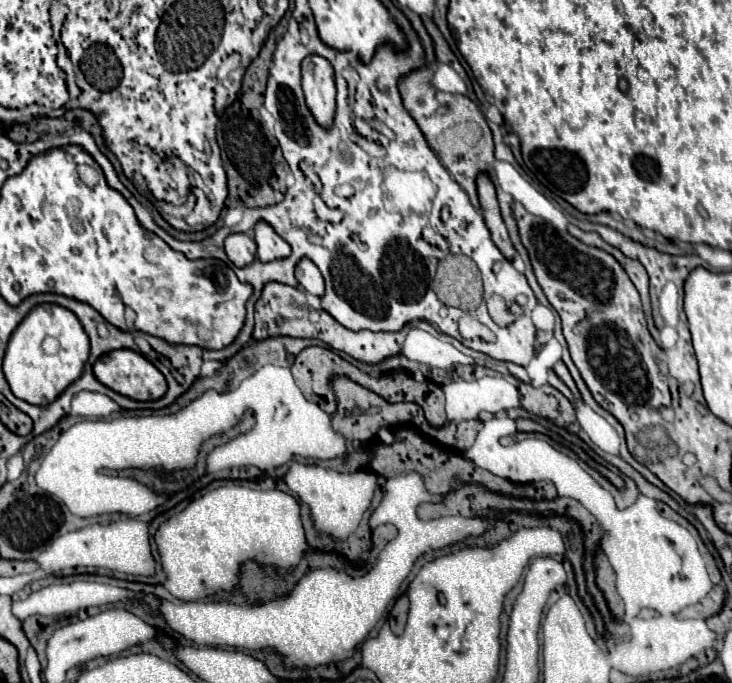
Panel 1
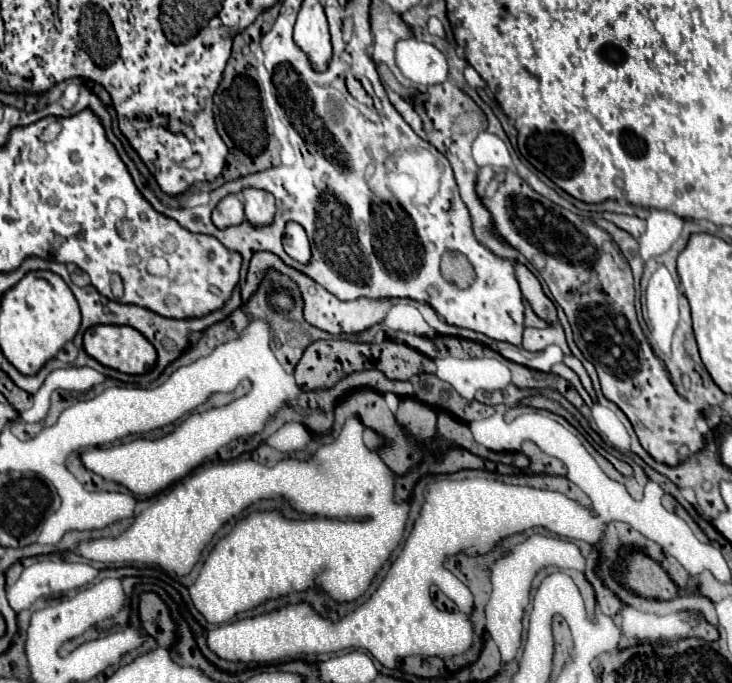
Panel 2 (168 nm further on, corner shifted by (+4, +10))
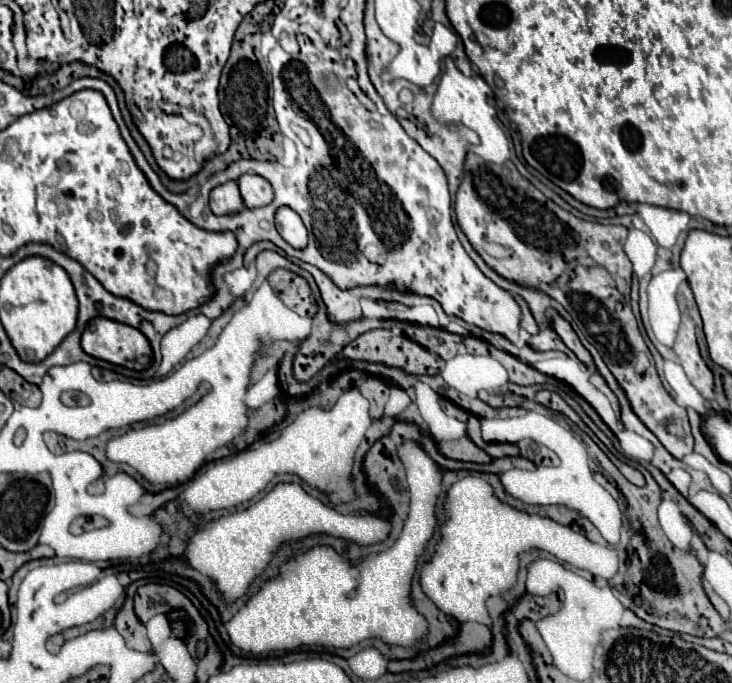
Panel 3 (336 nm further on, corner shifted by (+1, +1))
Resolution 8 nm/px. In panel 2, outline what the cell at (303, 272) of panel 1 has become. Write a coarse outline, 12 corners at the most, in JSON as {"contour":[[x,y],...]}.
{"contour":[[298,222],[284,230],[284,250],[294,260],[310,260],[310,242]]}

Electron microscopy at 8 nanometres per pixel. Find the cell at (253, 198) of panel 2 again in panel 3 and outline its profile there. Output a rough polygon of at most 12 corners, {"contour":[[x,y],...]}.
{"contour":[[241,175],[237,185],[247,209],[273,201],[259,175]]}

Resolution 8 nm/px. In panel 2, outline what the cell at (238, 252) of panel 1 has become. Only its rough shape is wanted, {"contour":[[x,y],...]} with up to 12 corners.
{"contour":[[228,194],[212,210],[218,228],[244,222],[238,194]]}

